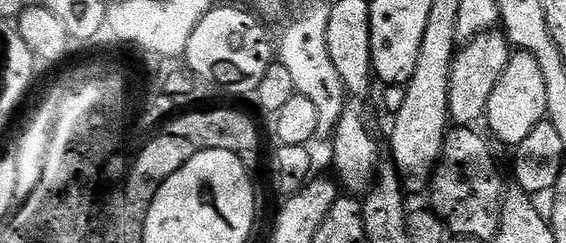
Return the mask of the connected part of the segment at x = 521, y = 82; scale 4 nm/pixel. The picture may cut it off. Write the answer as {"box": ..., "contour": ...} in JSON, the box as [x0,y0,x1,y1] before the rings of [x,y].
{"box":[485,51,547,146],"contour":[[[516,51],[489,94],[485,123],[487,122],[492,134],[501,143],[514,146],[520,144],[529,134],[529,130],[533,130],[533,126],[543,121],[546,115],[547,95],[541,66],[537,66],[537,58],[533,58],[533,54]]]}

